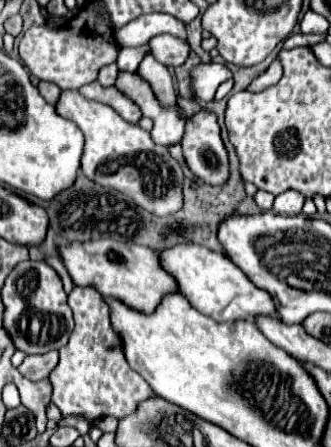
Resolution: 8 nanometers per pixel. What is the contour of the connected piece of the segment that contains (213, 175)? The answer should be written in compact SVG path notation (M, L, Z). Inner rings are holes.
M200 112L188 118L182 150L190 172L202 182L222 186L230 180L228 150L222 142L216 114Z

